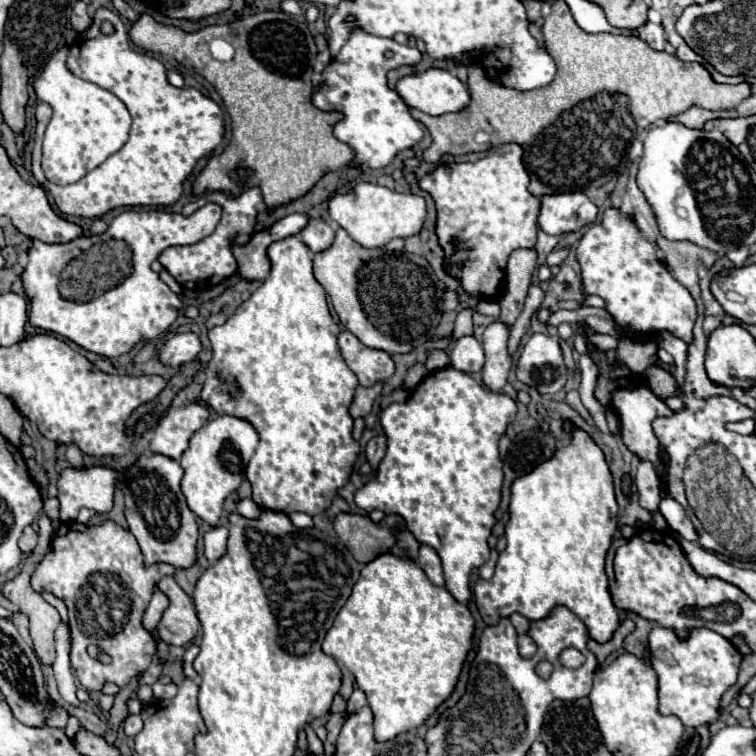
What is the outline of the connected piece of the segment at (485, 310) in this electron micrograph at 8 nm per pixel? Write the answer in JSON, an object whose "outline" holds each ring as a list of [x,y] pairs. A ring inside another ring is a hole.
{"outline":[[[481,299],[479,302],[477,310],[480,314],[495,317],[499,316],[501,310],[496,299],[495,301],[493,299]]]}

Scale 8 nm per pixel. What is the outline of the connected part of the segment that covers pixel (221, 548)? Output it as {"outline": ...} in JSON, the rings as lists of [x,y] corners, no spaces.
{"outline":[[[212,527],[208,533],[204,533],[204,557],[210,563],[216,563],[224,551],[226,551],[226,537],[228,529],[226,527]]]}

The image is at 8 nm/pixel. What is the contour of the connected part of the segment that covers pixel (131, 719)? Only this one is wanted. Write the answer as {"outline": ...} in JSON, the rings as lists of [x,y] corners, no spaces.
{"outline":[[[128,715],[124,721],[126,737],[136,737],[140,731],[142,731],[142,717],[140,715]]]}

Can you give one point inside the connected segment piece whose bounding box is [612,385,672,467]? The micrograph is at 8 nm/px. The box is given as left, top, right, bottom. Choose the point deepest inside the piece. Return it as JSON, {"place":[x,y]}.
{"place":[637,409]}

